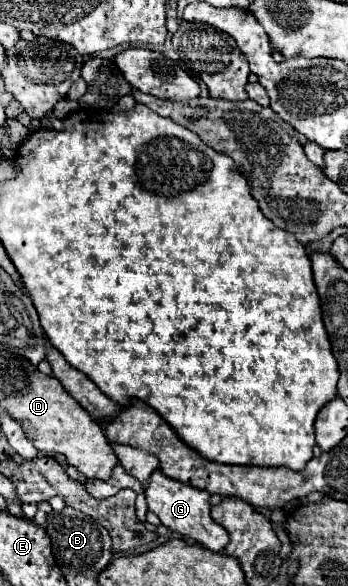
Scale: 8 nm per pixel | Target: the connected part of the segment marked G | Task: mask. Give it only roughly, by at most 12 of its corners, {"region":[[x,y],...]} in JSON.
{"region":[[155,470],[149,512],[197,544],[223,552],[229,534],[209,516],[209,492]]}

